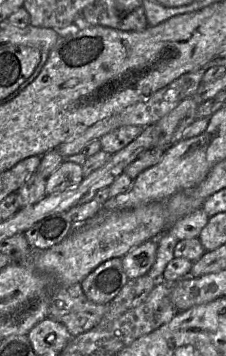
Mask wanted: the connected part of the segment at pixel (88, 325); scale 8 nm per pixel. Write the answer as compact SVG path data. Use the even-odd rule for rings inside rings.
M81 283L56 286L50 298L49 316L66 326L72 337L98 326L108 304L97 304L89 300Z

